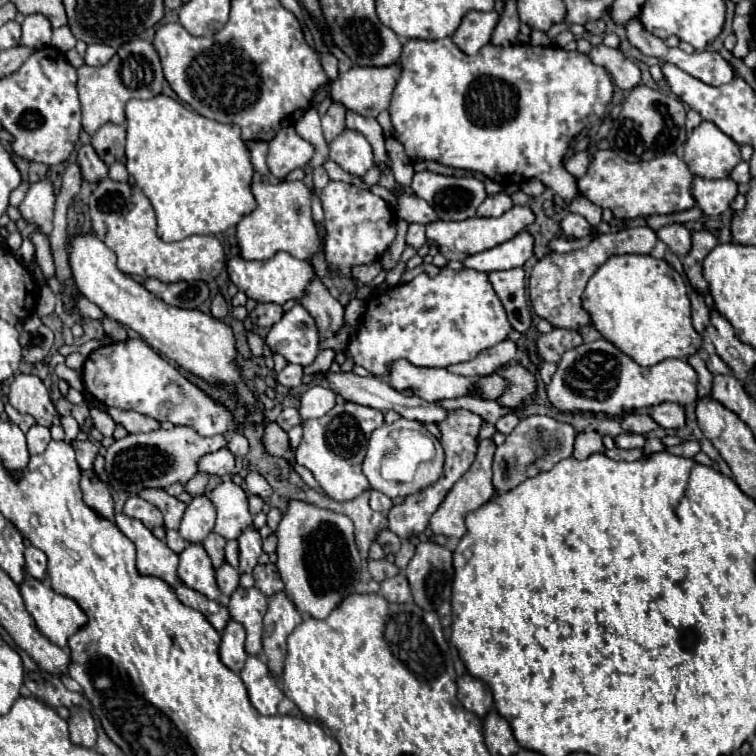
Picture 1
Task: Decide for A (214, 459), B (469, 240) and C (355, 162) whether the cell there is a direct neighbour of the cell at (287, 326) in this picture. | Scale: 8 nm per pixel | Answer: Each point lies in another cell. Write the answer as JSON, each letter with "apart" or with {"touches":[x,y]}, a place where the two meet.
{"A":"apart","B":"apart","C":"apart"}

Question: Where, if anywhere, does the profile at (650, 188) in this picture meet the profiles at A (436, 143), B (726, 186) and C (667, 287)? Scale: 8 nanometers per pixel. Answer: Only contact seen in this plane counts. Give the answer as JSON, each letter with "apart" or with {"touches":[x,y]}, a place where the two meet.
{"A":{"touches":[577,186]},"B":{"touches":[691,192]},"C":"apart"}

